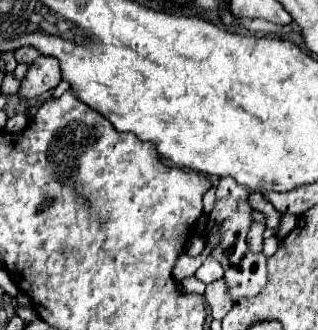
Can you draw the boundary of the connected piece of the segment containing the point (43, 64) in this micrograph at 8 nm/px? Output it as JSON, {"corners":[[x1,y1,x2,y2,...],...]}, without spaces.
{"corners":[[39,56,27,70,17,92,19,98,35,98,47,90,53,90,61,82,61,70,57,58]]}

